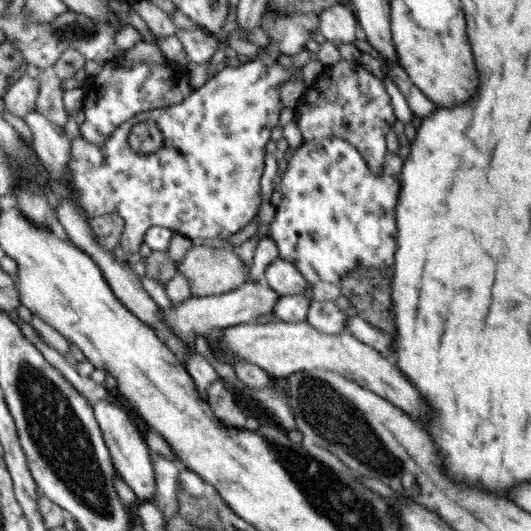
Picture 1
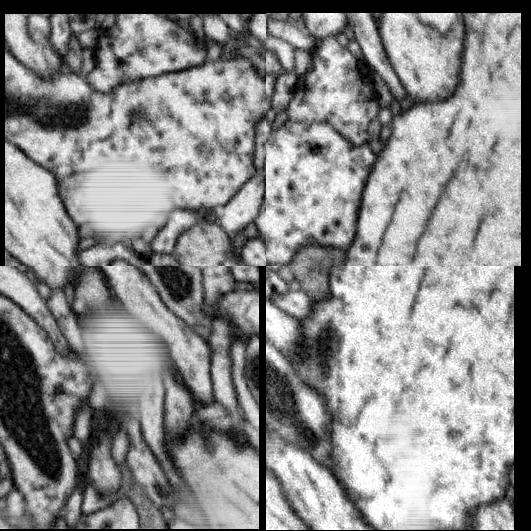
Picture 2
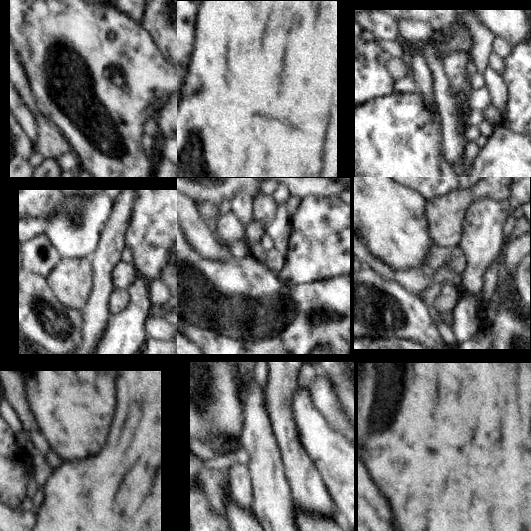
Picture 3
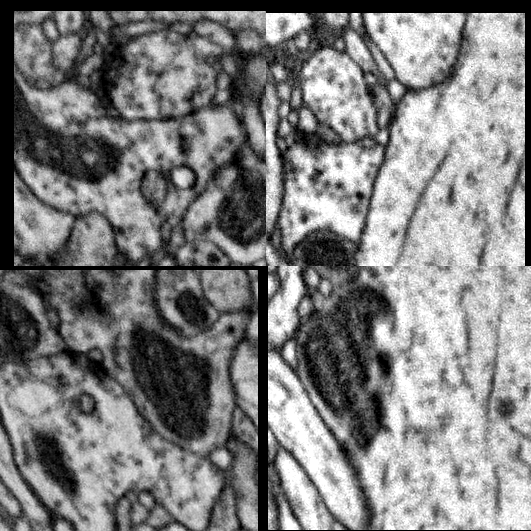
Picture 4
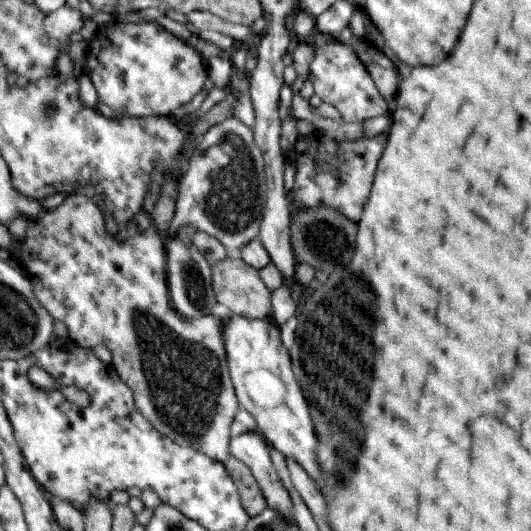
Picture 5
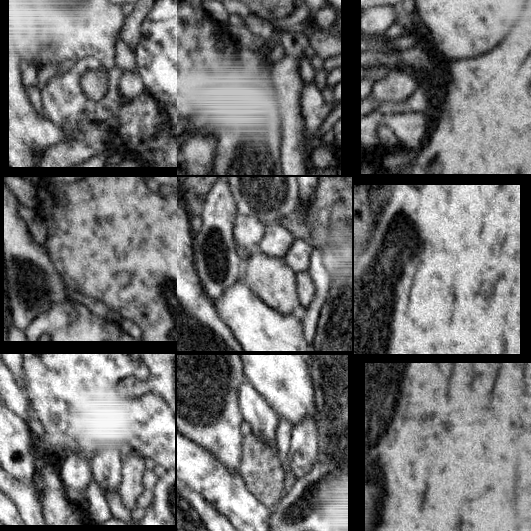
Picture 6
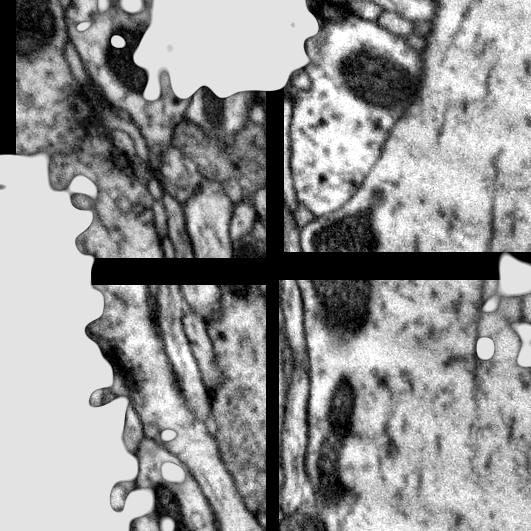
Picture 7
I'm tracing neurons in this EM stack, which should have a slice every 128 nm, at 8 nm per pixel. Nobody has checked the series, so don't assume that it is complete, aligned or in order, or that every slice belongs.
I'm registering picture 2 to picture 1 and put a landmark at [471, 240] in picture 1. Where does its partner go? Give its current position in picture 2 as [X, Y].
[440, 253]

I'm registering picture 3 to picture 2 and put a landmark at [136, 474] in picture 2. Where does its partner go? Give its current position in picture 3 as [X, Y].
[207, 517]

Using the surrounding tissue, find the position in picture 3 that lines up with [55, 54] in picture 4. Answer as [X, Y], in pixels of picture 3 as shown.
[225, 213]

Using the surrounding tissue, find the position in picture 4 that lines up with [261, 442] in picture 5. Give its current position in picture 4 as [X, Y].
[253, 446]

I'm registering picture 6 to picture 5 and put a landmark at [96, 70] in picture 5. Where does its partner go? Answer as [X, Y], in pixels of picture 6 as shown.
[146, 45]

